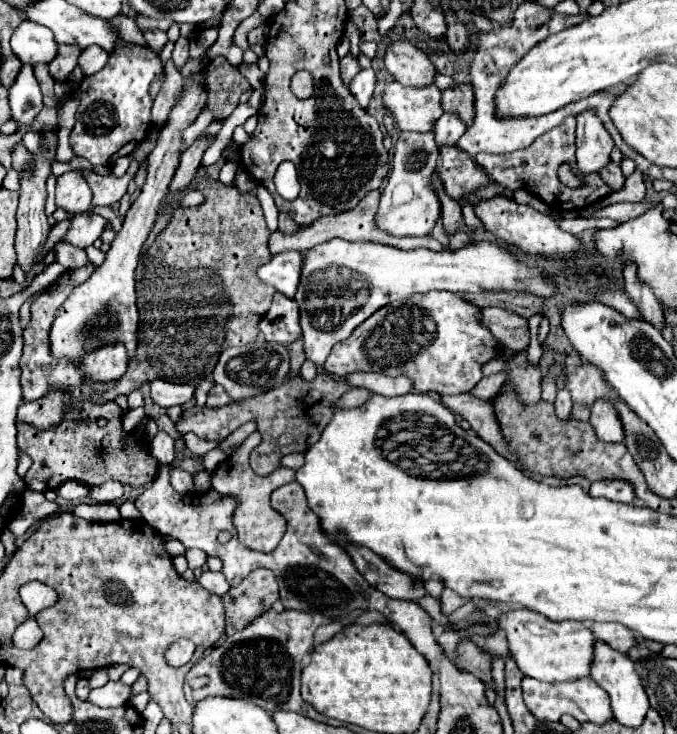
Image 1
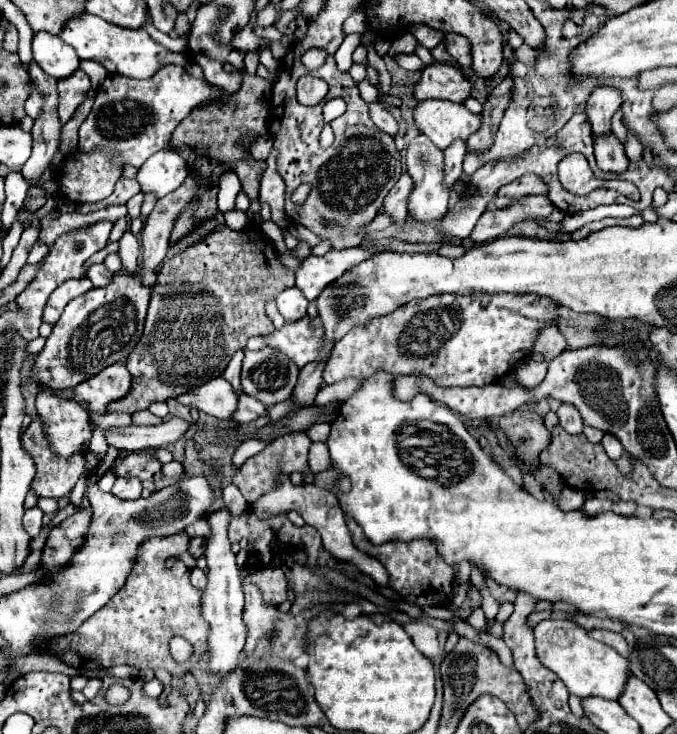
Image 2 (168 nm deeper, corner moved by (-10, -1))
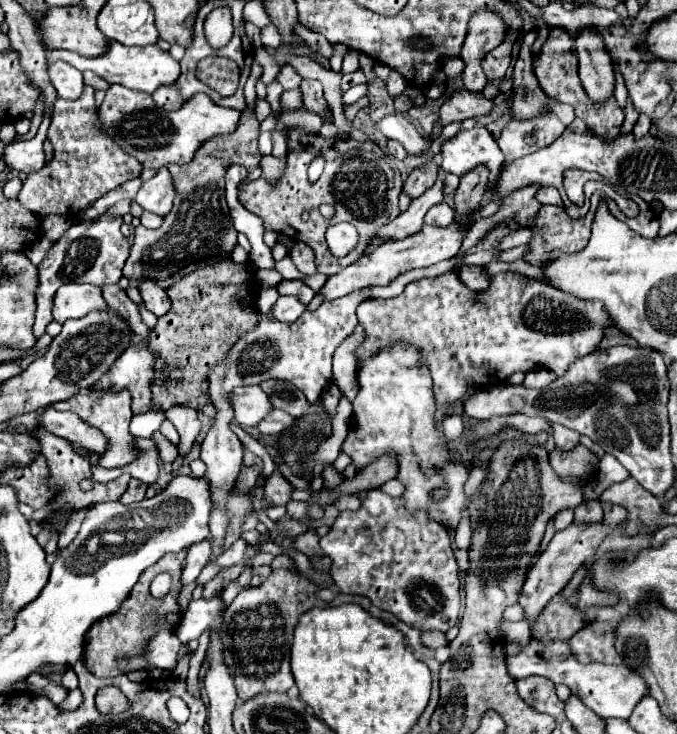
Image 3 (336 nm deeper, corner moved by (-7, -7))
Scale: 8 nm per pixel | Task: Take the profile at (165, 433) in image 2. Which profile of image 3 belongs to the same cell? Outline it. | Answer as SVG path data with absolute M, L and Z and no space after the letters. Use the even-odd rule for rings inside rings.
M46 407L38 415L38 427L56 437L64 437L68 441L76 441L88 449L104 453L104 435L100 435L100 431L92 431L92 427L88 427L88 423L84 423L78 415Z

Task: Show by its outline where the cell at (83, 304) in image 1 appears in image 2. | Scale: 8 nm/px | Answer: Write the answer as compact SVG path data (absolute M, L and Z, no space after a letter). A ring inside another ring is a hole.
M121 269L121 271L113 273L109 285L93 287L87 293L83 293L81 297L69 301L61 319L55 323L53 333L47 337L43 351L35 359L35 365L33 365L35 381L39 385L51 387L55 391L73 389L81 381L85 381L87 377L93 377L95 373L105 369L107 365L113 365L117 361L125 361L143 335L143 321L145 321L145 313L149 307L149 291L151 289L147 285L143 285L143 281L141 281L139 271L129 273L127 269Z

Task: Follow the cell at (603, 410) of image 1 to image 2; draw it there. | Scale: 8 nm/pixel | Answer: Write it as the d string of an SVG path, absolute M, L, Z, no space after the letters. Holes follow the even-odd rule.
M605 433L605 435L603 435L601 445L605 447L605 451L607 451L607 455L609 455L611 459L619 459L619 457L623 455L623 445L621 445L611 433Z

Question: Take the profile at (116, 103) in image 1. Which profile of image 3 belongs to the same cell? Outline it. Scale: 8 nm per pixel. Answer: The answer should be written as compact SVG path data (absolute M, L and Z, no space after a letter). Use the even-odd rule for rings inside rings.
M112 85L106 91L106 99L100 105L100 121L104 123L104 129L108 129L112 139L120 143L120 147L132 157L136 157L144 167L152 169L190 163L204 141L216 135L234 133L240 115L242 113L236 109L214 105L206 95L196 95L178 111L164 111L156 107L152 95L132 91L120 85Z

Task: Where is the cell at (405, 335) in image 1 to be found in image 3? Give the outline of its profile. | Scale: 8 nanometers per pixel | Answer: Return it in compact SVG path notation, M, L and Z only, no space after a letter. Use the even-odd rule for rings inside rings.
M450 271L450 273L444 273L444 275L440 275L440 277L434 277L434 279L412 281L412 283L406 285L404 293L398 295L398 297L394 297L394 299L370 299L370 301L364 301L364 303L358 307L358 321L360 321L360 323L364 325L364 329L366 329L366 339L364 339L362 347L360 347L358 353L356 353L356 355L358 355L358 363L360 363L362 359L368 359L368 355L374 355L374 353L378 351L378 347L384 347L386 343L410 341L410 343L414 343L414 345L420 349L420 353L424 355L424 359L428 359L428 369L430 369L432 379L434 379L434 395L436 395L436 401L438 401L438 403L460 401L460 399L466 397L466 391L468 391L468 385L470 385L470 383L472 383L476 389L480 389L480 387L486 387L486 385L490 385L490 383L506 381L506 379L508 379L512 373L516 373L516 371L528 373L528 371L532 371L532 369L546 367L546 369L554 371L556 375L564 375L564 373L568 371L568 367L570 367L576 359L580 359L580 357L584 357L584 355L590 355L590 353L598 351L598 345L600 345L600 341L604 339L606 329L608 329L608 327L614 327L614 325L612 325L614 321L612 321L612 317L608 315L608 311L606 311L606 307L604 307L602 301L582 301L582 299L578 299L578 297L574 297L574 295L570 295L570 293L564 293L564 291L552 287L552 285L540 283L540 281L536 281L536 279L528 279L528 277L518 275L518 273L512 273L512 271L494 275L494 277L492 277L492 283L490 283L490 287L488 287L488 291L480 291L480 293L470 291L470 289L456 277L456 273L452 273L452 271Z

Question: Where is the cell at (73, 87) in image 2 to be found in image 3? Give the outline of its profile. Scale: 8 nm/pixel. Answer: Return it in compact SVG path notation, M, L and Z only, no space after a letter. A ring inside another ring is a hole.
M84 87L84 95L76 101L58 99L54 103L52 123L48 129L48 139L54 147L54 157L36 173L30 173L24 181L18 201L32 213L46 215L78 215L88 209L96 199L116 189L118 185L136 179L142 165L132 155L124 153L104 131L98 119L98 109L94 103L94 89Z

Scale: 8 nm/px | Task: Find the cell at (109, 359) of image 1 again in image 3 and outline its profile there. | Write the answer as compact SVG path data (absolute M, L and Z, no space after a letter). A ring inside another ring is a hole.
M80 391L60 403L54 405L60 411L72 411L76 413L84 423L96 427L104 437L106 437L106 451L100 457L100 467L104 469L114 469L114 467L124 467L128 463L132 463L138 455L136 443L134 443L134 435L130 433L130 419L132 419L132 411L130 411L130 395L128 391L120 391L120 395L96 395L96 391Z

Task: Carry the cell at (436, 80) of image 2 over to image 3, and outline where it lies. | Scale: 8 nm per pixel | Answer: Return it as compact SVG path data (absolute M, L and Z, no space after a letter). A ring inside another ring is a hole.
M456 91L444 105L440 107L440 125L446 127L454 121L474 119L490 115L494 109L494 101L486 99L482 93L470 93L470 91Z

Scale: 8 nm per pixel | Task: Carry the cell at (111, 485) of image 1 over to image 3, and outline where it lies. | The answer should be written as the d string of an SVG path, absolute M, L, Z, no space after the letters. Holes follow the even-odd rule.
M132 479L130 485L128 485L128 489L126 489L126 493L122 495L120 501L122 501L124 505L138 503L138 501L142 501L142 499L146 497L146 489L148 489L146 483L142 483L142 481L138 481L138 479Z

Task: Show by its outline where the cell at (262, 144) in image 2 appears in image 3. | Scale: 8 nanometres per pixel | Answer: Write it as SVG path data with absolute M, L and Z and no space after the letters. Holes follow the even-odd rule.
M266 155L266 157L262 157L260 167L262 167L262 175L266 177L266 181L270 179L270 181L274 183L274 181L284 173L286 159L284 159L284 157L272 157L272 155Z

